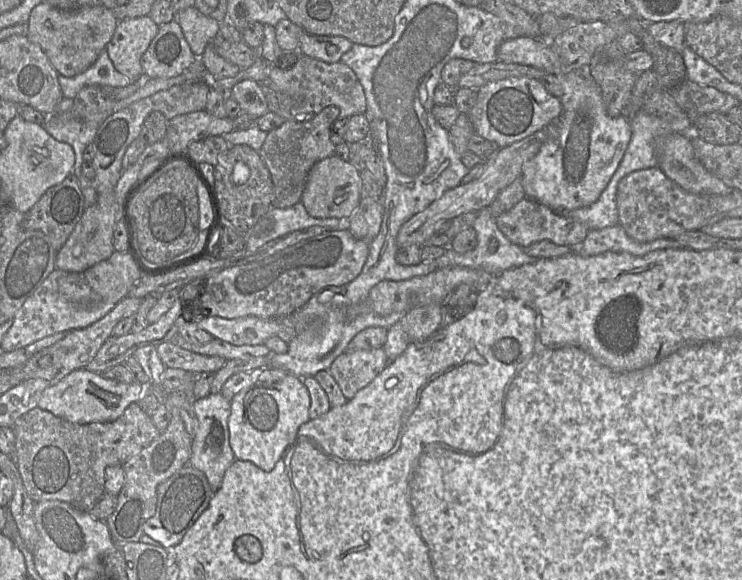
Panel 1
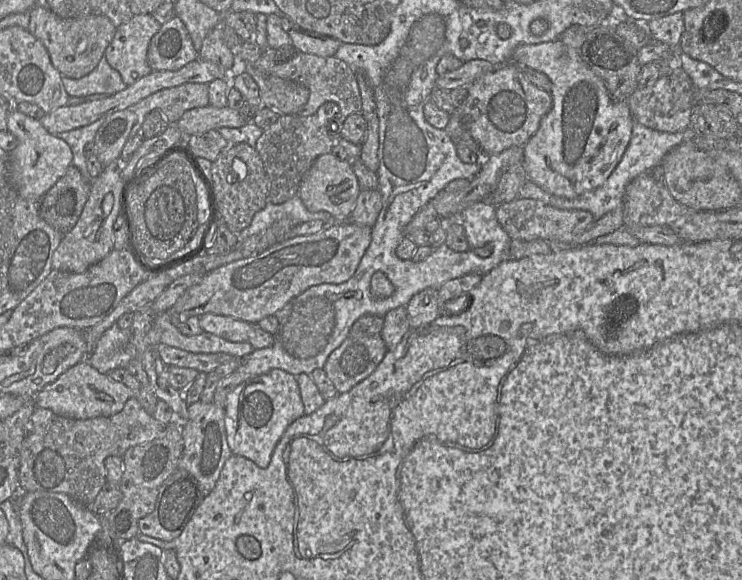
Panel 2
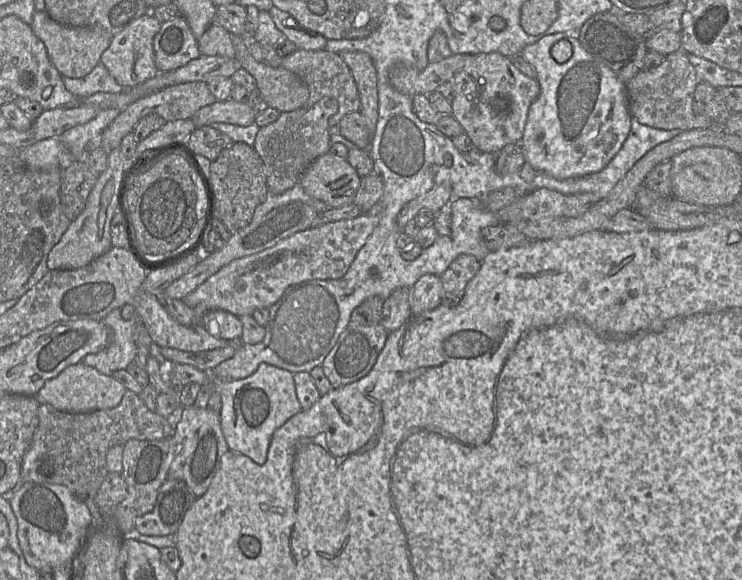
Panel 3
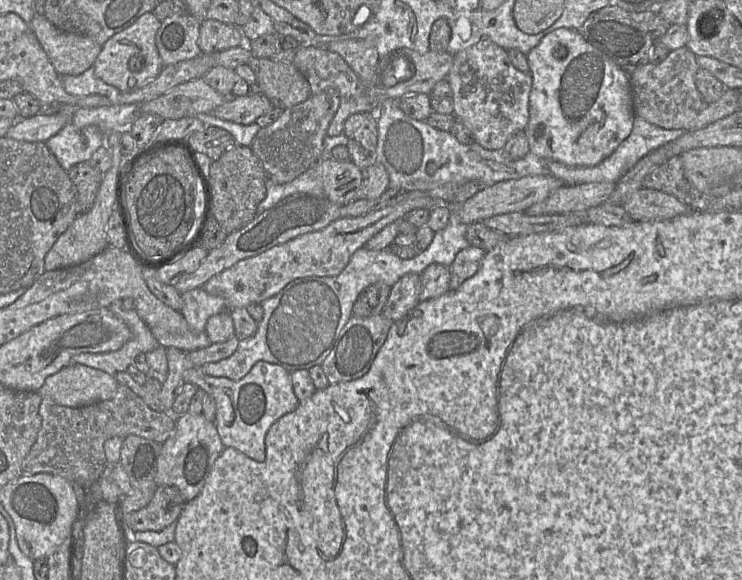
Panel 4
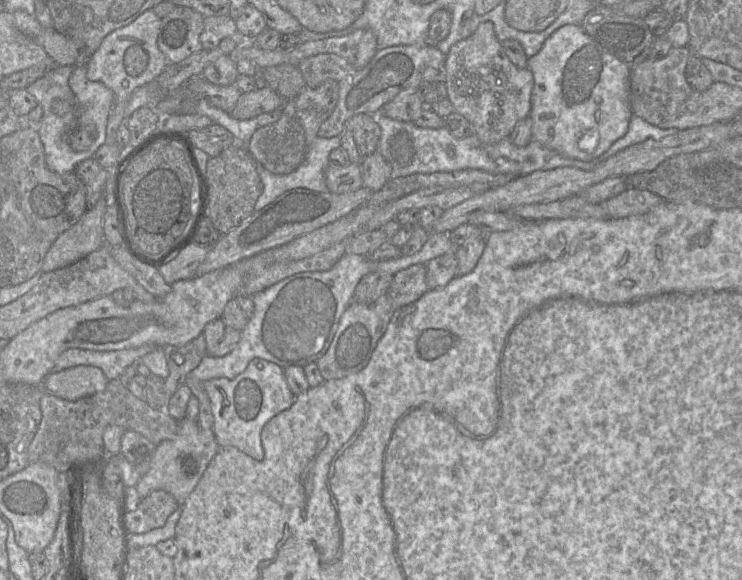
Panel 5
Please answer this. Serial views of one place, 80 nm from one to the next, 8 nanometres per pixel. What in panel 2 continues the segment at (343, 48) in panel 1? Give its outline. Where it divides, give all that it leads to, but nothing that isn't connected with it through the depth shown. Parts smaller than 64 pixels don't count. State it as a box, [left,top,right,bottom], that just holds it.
[280,15,343,57]

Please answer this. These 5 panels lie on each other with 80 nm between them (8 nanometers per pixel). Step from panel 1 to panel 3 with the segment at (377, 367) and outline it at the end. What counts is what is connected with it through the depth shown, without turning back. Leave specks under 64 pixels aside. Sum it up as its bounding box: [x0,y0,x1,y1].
[321,322,389,388]

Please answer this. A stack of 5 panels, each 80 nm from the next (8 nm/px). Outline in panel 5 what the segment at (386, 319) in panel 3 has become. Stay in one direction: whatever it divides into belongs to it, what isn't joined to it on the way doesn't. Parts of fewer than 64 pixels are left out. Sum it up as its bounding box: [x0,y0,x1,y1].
[387,264,427,311]

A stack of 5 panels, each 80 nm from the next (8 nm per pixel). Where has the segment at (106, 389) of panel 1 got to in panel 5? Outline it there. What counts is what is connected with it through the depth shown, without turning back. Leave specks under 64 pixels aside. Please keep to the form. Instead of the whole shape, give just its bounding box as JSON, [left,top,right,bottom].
[41,365,108,402]

